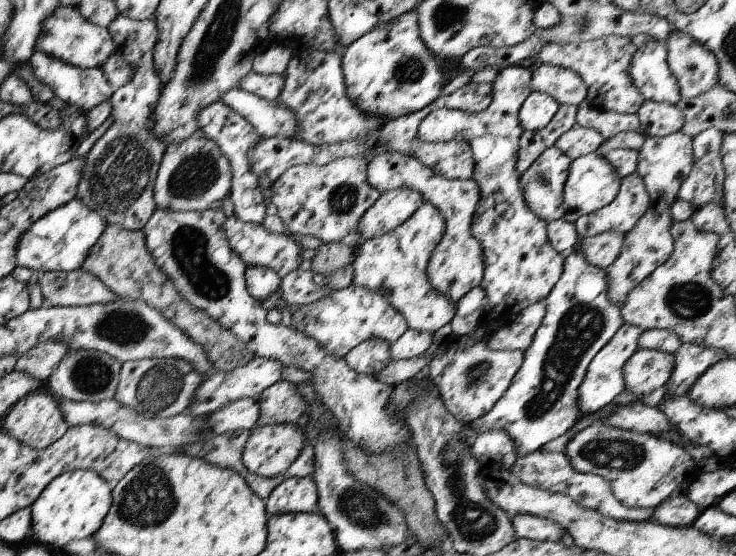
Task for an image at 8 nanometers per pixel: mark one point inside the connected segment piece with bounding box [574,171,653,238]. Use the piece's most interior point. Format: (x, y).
(632, 201)

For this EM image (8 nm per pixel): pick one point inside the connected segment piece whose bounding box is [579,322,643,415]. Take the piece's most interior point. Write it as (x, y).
(604, 381)

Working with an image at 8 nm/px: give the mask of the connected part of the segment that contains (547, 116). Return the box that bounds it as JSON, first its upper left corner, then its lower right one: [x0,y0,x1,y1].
[519,91,560,131]

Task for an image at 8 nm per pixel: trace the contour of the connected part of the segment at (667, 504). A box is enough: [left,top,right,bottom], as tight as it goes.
[652,496,701,528]

